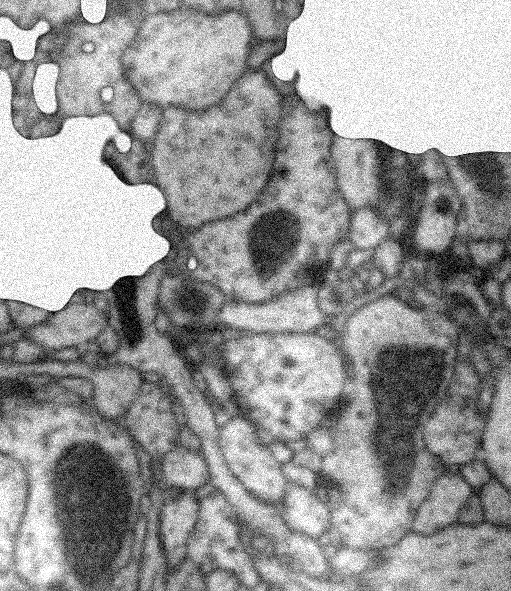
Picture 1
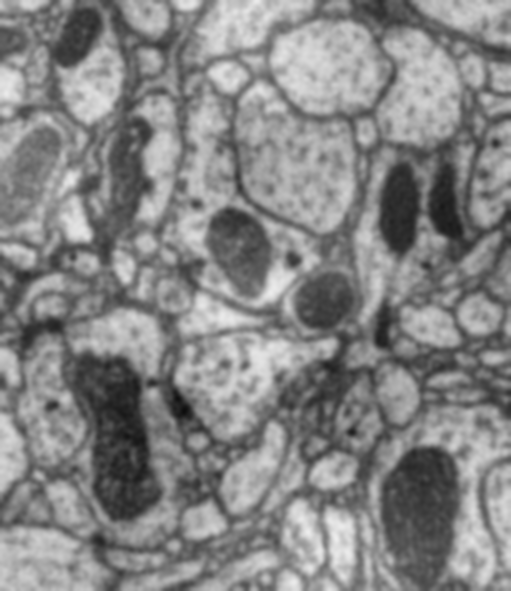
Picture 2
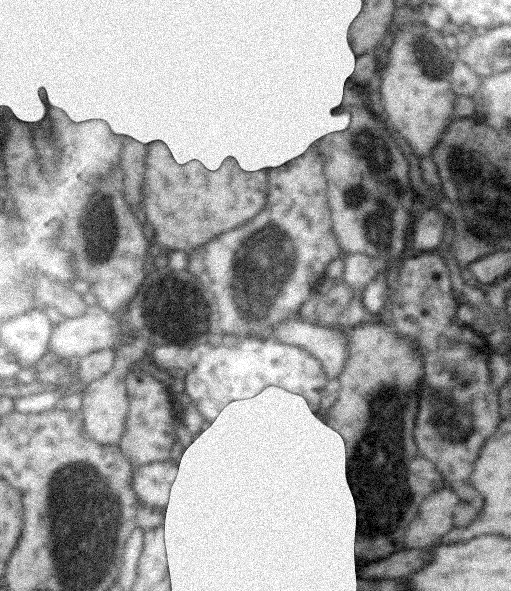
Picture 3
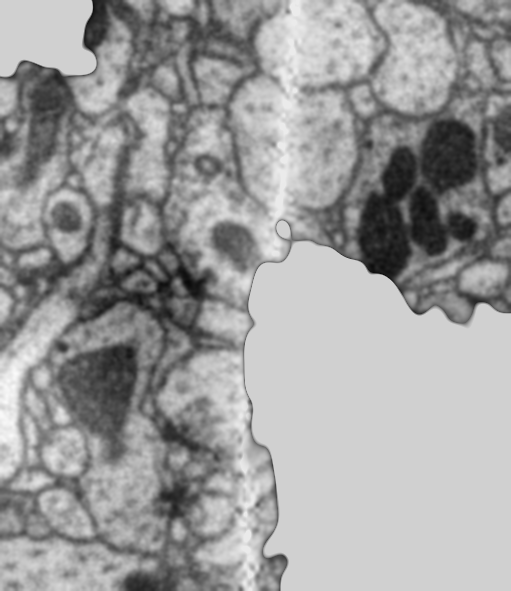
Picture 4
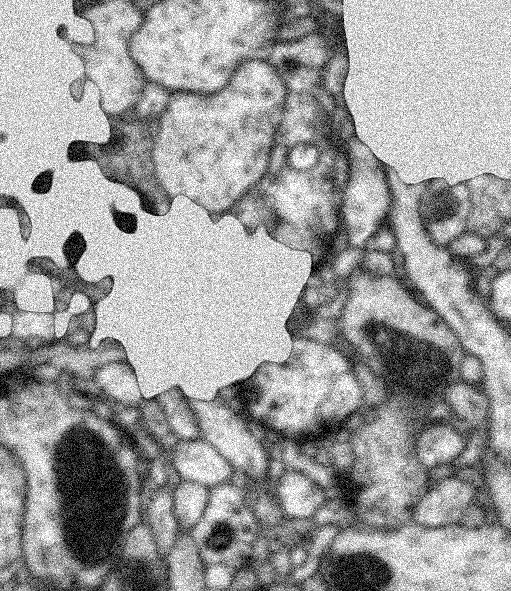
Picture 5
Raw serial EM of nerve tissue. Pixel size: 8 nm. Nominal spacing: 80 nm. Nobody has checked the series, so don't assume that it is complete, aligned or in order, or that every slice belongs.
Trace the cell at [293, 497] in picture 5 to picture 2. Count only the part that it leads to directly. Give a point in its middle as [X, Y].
[204, 521]

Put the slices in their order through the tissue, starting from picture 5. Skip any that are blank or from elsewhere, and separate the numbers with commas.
5, 4, 1, 2, 3

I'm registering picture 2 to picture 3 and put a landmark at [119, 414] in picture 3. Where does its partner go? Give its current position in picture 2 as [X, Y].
[384, 404]

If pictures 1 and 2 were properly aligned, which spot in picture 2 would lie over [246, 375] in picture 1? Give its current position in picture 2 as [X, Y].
[264, 375]

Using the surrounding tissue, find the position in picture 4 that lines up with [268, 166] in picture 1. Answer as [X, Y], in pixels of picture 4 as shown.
[243, 178]

